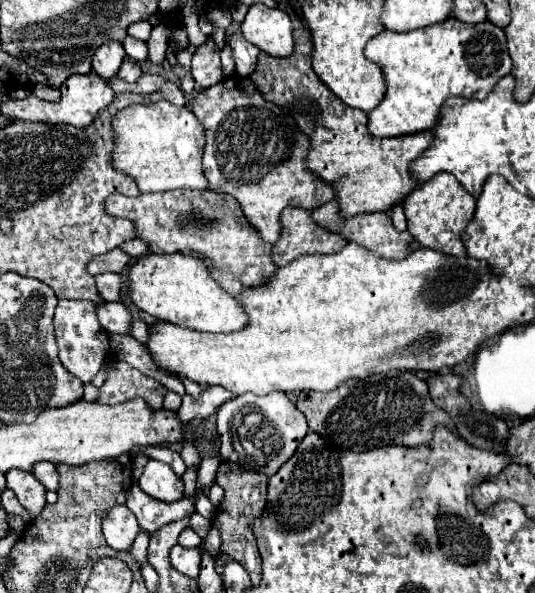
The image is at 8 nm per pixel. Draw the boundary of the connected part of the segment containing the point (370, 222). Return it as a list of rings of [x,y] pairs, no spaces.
[[[331,200],[319,208],[315,208],[311,212],[311,218],[315,224],[319,224],[321,228],[327,228],[331,232],[341,234],[347,242],[355,242],[375,254],[379,254],[381,258],[387,260],[401,260],[405,258],[411,250],[417,250],[419,244],[413,240],[413,236],[409,232],[397,232],[391,224],[391,218],[385,212],[373,212],[373,214],[365,214],[365,216],[353,216],[353,218],[341,218],[339,210],[337,210],[337,202]]]

